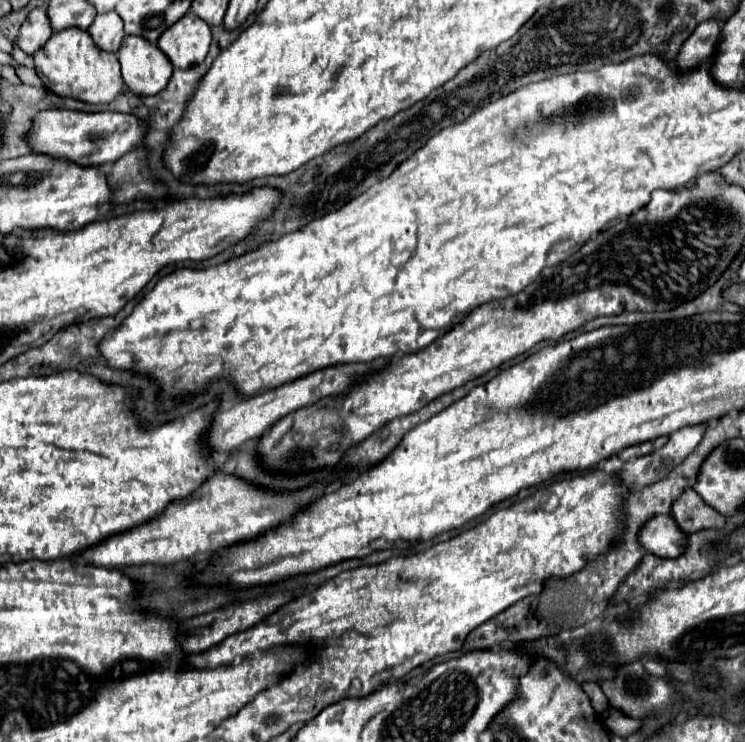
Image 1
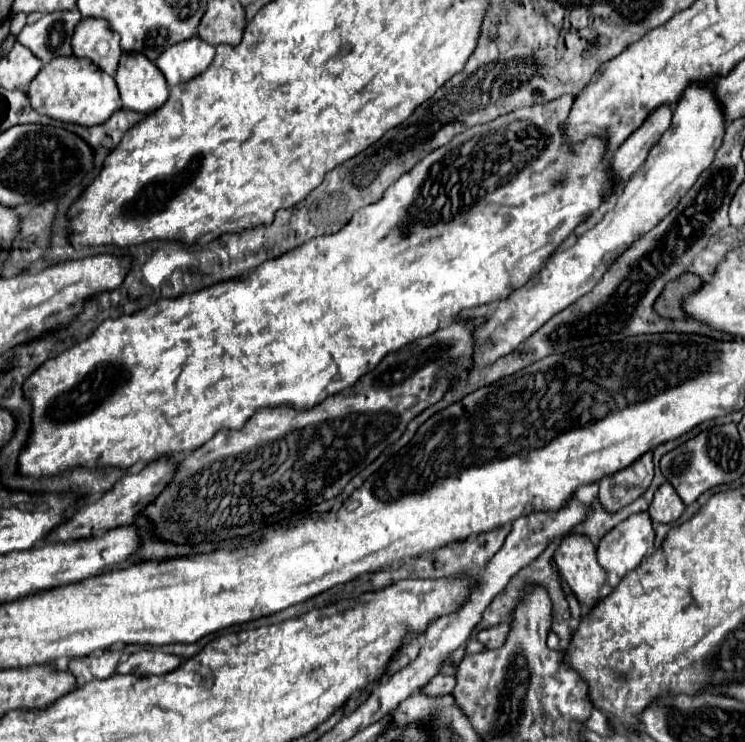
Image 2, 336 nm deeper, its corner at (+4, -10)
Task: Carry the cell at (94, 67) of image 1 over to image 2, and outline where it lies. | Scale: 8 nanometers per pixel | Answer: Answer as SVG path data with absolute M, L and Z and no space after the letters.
M74 55L58 57L46 63L30 83L28 97L38 113L76 125L100 125L120 105L120 95L114 79L100 67L94 67L90 59L78 59Z

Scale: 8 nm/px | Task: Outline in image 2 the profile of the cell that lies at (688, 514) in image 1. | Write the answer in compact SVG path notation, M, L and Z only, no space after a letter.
M664 483L654 493L654 501L652 501L648 513L654 523L674 523L684 513L684 509L686 509L686 505L682 503L682 499L674 491L674 487L670 487L670 483Z

